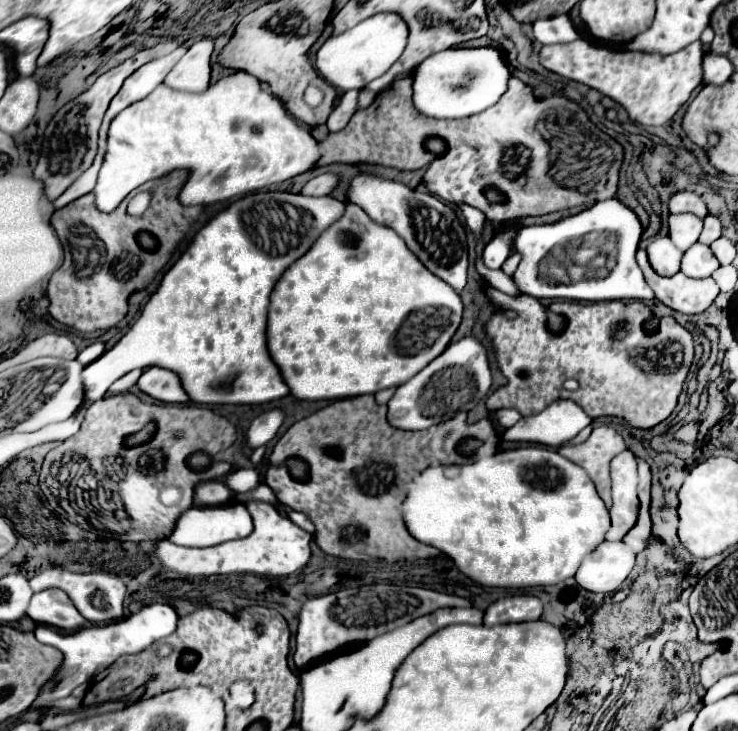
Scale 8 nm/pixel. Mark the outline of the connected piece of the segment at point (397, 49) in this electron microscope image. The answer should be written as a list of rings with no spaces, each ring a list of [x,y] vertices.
[[[377,13],[361,23],[357,23],[351,33],[345,33],[345,39],[353,43],[353,47],[363,51],[329,51],[329,39],[321,45],[315,57],[315,69],[317,73],[335,89],[349,91],[349,89],[363,89],[373,79],[381,77],[403,53],[407,31],[405,23],[401,23],[401,17],[393,13]]]

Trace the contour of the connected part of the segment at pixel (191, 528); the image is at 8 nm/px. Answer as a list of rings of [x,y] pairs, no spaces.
[[[231,503],[231,505],[217,505],[217,507],[191,507],[177,519],[173,533],[169,535],[169,541],[183,547],[211,547],[231,539],[247,537],[251,531],[253,531],[253,523],[245,505]]]

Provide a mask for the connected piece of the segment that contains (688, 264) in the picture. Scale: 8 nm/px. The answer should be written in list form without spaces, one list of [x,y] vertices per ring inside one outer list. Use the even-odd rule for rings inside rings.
[[[695,243],[691,245],[683,259],[681,259],[681,271],[687,275],[687,277],[695,277],[695,279],[701,279],[701,277],[711,277],[711,273],[719,267],[719,261],[715,259],[713,251],[709,247],[705,247],[703,243]]]

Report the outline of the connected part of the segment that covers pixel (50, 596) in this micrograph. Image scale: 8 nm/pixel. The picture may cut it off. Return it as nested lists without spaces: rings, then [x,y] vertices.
[[[45,589],[35,593],[27,615],[35,623],[51,625],[65,631],[75,631],[85,625],[85,619],[81,617],[81,613],[77,613],[75,605],[61,589]]]

